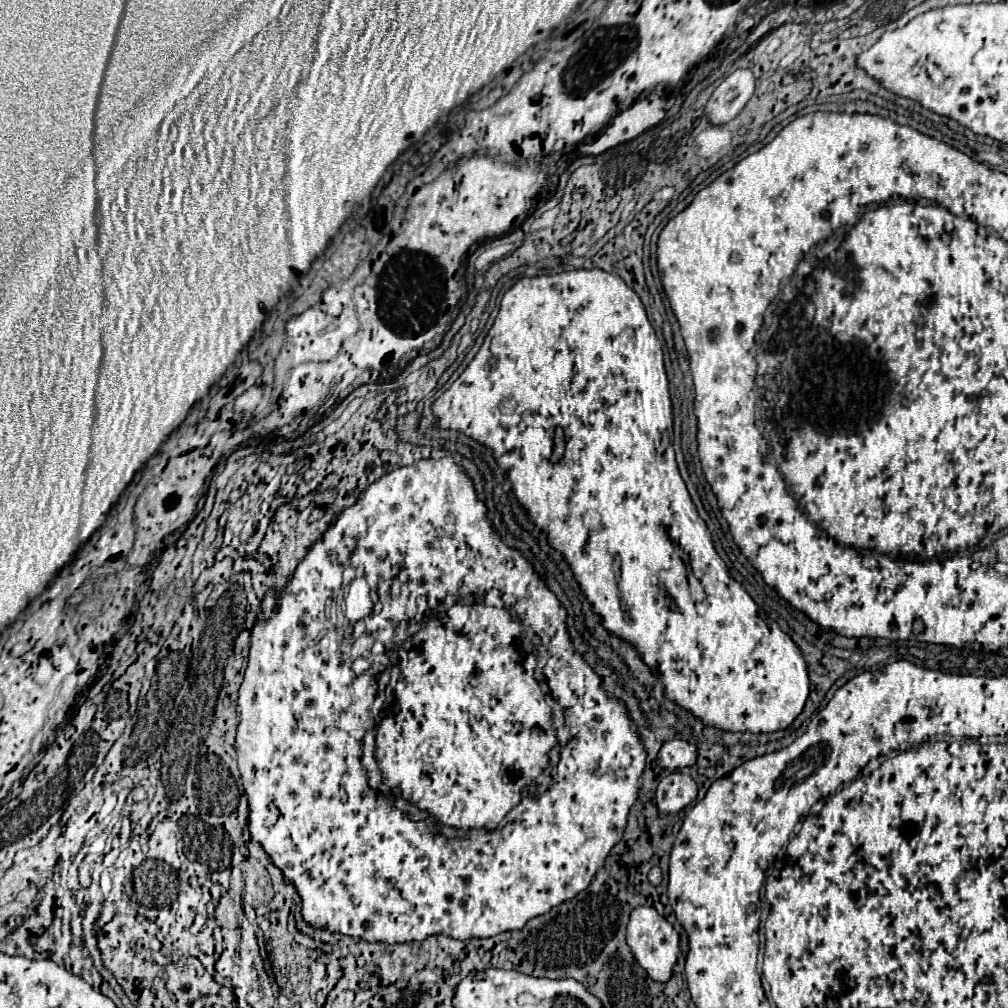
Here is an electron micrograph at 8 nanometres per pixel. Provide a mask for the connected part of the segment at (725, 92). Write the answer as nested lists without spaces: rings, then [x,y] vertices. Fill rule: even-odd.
[[[736,69],[728,75],[712,93],[706,103],[706,117],[712,125],[724,125],[732,121],[754,93],[754,75],[750,69]]]

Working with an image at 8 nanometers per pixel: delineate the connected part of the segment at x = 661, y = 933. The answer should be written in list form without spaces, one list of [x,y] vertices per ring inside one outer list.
[[[636,907],[632,911],[626,941],[628,941],[636,961],[648,971],[648,975],[654,981],[660,981],[660,983],[670,981],[672,969],[680,957],[680,935],[674,931],[674,927],[662,915],[656,913],[654,907]]]

